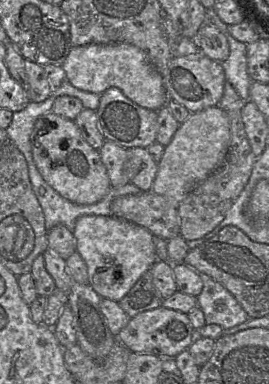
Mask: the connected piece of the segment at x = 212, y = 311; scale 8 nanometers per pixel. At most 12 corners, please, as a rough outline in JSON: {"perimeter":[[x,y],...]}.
{"perimeter":[[199,273],[196,297],[207,324],[224,330],[250,319],[235,297]]}

